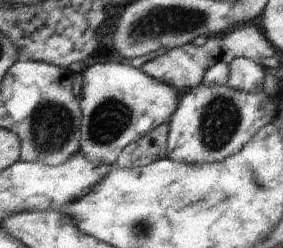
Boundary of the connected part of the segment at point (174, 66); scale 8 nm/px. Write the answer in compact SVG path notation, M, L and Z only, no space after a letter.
M225 34L209 36L207 42L199 47L188 43L169 49L163 56L141 66L140 70L177 92L200 86L205 72L220 60L223 36Z

